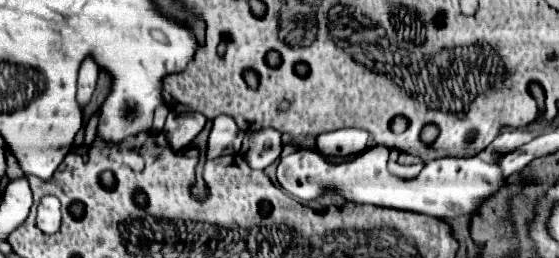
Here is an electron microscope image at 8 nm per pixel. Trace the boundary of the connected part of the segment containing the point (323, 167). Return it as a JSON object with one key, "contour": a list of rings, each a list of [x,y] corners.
{"contour":[[[373,146],[363,154],[345,160],[345,162],[327,162],[317,150],[297,150],[287,158],[281,158],[277,168],[279,184],[299,200],[315,200],[325,190],[335,190],[349,202],[401,208],[411,212],[423,212],[437,218],[455,218],[463,214],[475,212],[485,200],[497,194],[507,186],[507,178],[503,176],[497,164],[487,164],[473,158],[439,158],[421,170],[421,174],[413,180],[401,180],[391,176],[387,170],[389,150],[385,146]]]}

